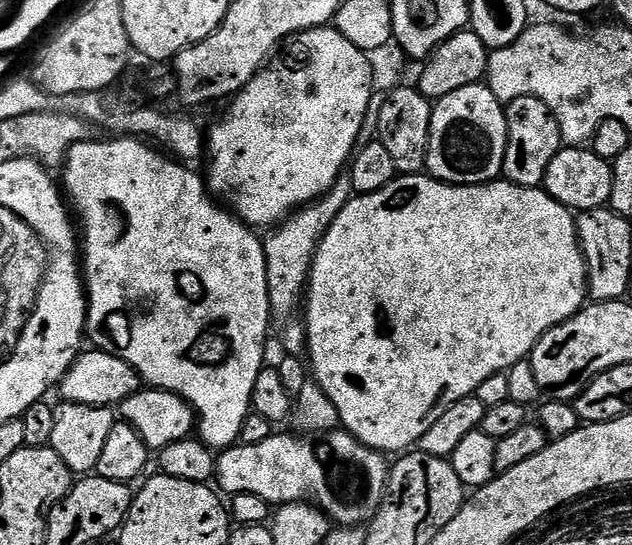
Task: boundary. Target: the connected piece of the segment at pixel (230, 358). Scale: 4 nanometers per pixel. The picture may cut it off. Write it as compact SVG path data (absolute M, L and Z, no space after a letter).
M117 135L107 140L111 141L90 139L75 143L75 147L71 147L63 166L63 174L65 173L63 193L71 202L75 213L75 208L77 208L77 213L81 216L79 229L80 232L81 229L85 232L85 241L83 237L83 284L87 294L85 331L88 344L92 348L102 349L104 353L110 353L123 359L123 363L131 363L131 367L135 367L137 376L146 386L162 389L182 397L193 408L195 429L200 440L214 451L229 449L232 445L240 442L243 423L249 418L255 391L255 379L259 379L259 371L266 364L265 336L268 333L270 336L271 333L271 310L267 295L267 263L265 262L265 246L262 238L260 236L257 238L253 234L256 232L240 217L218 204L211 196L202 174L200 177L199 174L192 173L189 170L192 168L188 164L170 159L164 152L154 148L152 144L135 137Z

